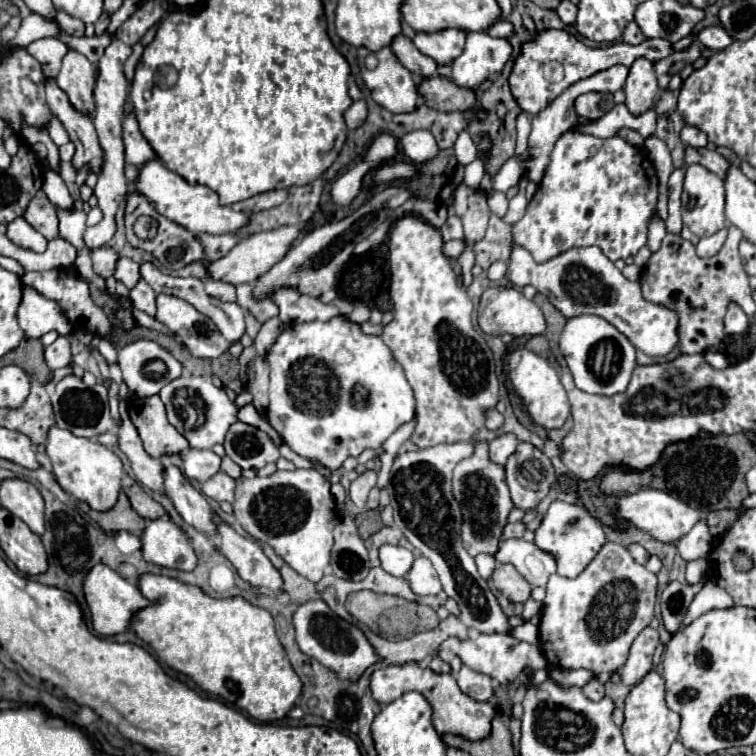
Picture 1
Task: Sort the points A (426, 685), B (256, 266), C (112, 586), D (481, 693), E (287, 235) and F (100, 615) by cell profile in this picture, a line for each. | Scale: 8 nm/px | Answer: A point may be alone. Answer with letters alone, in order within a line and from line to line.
A
B E
C F
D

